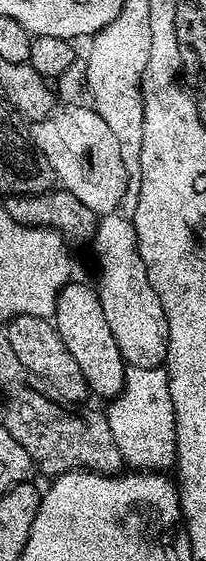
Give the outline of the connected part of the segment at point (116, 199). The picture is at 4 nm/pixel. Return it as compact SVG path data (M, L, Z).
M86 104L56 106L43 120L34 121L28 128L28 136L38 154L48 163L60 186L75 195L85 207L98 215L116 212L124 202L126 193L126 167L120 158L119 143L107 123Z

